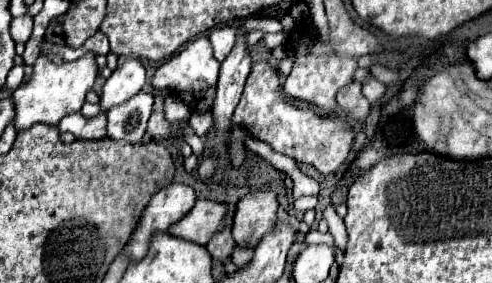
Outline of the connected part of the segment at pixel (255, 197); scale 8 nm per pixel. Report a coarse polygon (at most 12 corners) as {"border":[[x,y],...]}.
{"border":[[259,188],[239,200],[233,238],[253,248],[277,222],[277,196]]}

